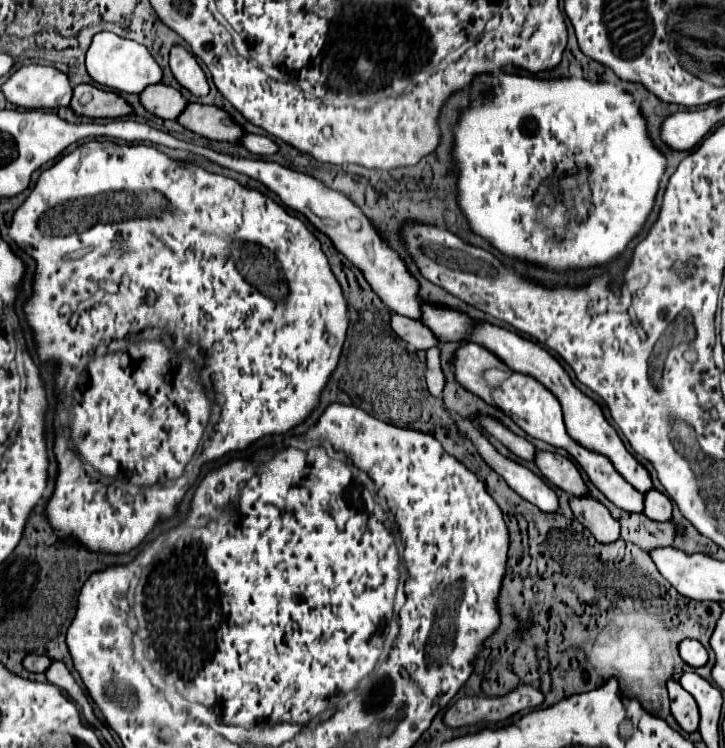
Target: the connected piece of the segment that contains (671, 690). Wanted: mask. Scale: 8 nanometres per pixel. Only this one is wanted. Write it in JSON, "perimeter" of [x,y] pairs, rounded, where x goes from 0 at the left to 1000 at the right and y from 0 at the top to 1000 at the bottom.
{"perimeter":[[[921,909],[921,928],[924,928],[924,944],[932,965],[946,976],[957,979],[963,976],[963,944],[960,936],[930,909]]]}

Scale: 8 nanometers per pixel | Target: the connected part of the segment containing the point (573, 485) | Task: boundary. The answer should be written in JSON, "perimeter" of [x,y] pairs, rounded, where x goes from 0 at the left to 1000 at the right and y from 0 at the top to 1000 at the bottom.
{"perimeter":[[[742,604],[739,623],[753,642],[759,642],[764,650],[783,658],[786,663],[814,663],[797,626],[783,612],[761,604]]]}

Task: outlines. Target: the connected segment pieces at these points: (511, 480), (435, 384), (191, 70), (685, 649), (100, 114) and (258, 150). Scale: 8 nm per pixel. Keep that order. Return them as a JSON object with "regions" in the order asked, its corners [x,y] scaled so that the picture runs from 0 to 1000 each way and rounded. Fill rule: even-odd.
{"regions":[[[[629,556],[629,561],[632,561],[632,572],[637,572],[637,578],[643,583],[648,583],[648,588],[654,588],[654,596],[659,599],[665,612],[701,644],[701,650],[709,658],[714,658],[723,668],[728,668],[731,674],[737,674],[739,679],[745,679],[753,687],[770,684],[770,679],[772,679],[770,663],[745,636],[739,636],[726,623],[687,607],[681,602],[681,596],[657,575],[657,570],[648,561],[637,561],[634,556]]],[[[604,465],[588,468],[588,511],[590,511],[590,521],[599,529],[610,527],[615,505],[612,505],[610,492],[607,492],[607,471],[604,471]]],[[[240,61],[234,67],[234,94],[237,94],[240,104],[257,120],[262,120],[268,128],[284,128],[287,126],[284,99],[276,91],[268,72],[259,70],[254,61]]],[[[941,856],[938,858],[938,877],[954,893],[966,893],[977,885],[977,872],[963,856]]],[[[110,112],[102,118],[97,144],[105,152],[124,158],[168,158],[182,152],[182,142],[166,126],[138,120],[127,112]]],[[[339,179],[331,193],[345,201],[348,206],[356,206],[356,209],[375,209],[383,203],[383,193],[378,187],[372,187],[370,182],[353,182],[353,179]]]]}

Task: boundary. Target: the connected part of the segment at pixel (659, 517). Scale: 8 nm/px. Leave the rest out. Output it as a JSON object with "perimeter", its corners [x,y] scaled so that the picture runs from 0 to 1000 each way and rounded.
{"perimeter":[[[897,655],[897,658],[891,658],[888,687],[905,698],[924,698],[927,695],[927,671],[913,658]]]}

